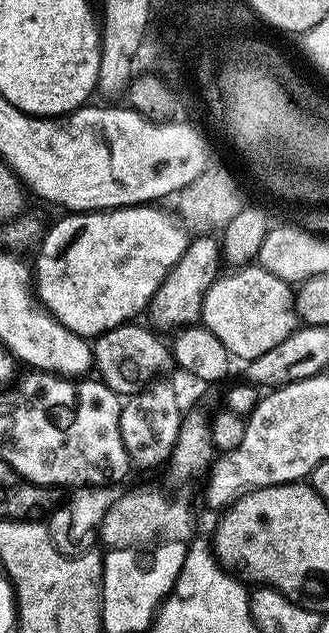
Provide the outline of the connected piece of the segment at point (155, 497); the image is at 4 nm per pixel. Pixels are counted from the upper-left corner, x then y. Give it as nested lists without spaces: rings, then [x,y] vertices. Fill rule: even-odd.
[[[133,491],[119,498],[107,511],[102,512],[101,523],[98,526],[100,542],[108,548],[119,547],[143,547],[141,545],[154,544],[155,542],[188,542],[193,531],[193,511],[190,505],[183,499],[169,497],[157,491]]]

